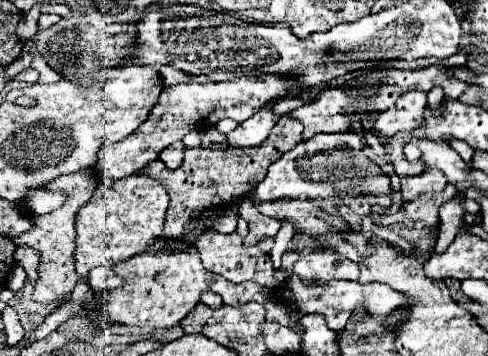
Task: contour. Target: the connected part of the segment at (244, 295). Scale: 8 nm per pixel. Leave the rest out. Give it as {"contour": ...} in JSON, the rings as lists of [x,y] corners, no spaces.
{"contour":[[[164,247],[148,249],[146,253],[138,253],[138,257],[130,257],[130,261],[120,261],[120,265],[114,265],[112,269],[124,279],[124,283],[106,297],[94,293],[94,297],[84,303],[84,311],[92,311],[94,307],[104,307],[106,315],[112,321],[128,327],[150,327],[150,329],[172,327],[180,323],[182,317],[186,317],[186,313],[194,309],[194,305],[200,303],[200,297],[206,291],[220,295],[222,303],[230,307],[244,305],[246,301],[258,301],[266,307],[272,321],[278,321],[282,325],[288,325],[292,321],[292,317],[284,313],[280,299],[276,299],[270,289],[262,289],[262,285],[254,285],[252,281],[232,283],[218,277],[216,273],[204,271],[196,251],[186,249],[174,253],[174,249],[164,249]]]}

